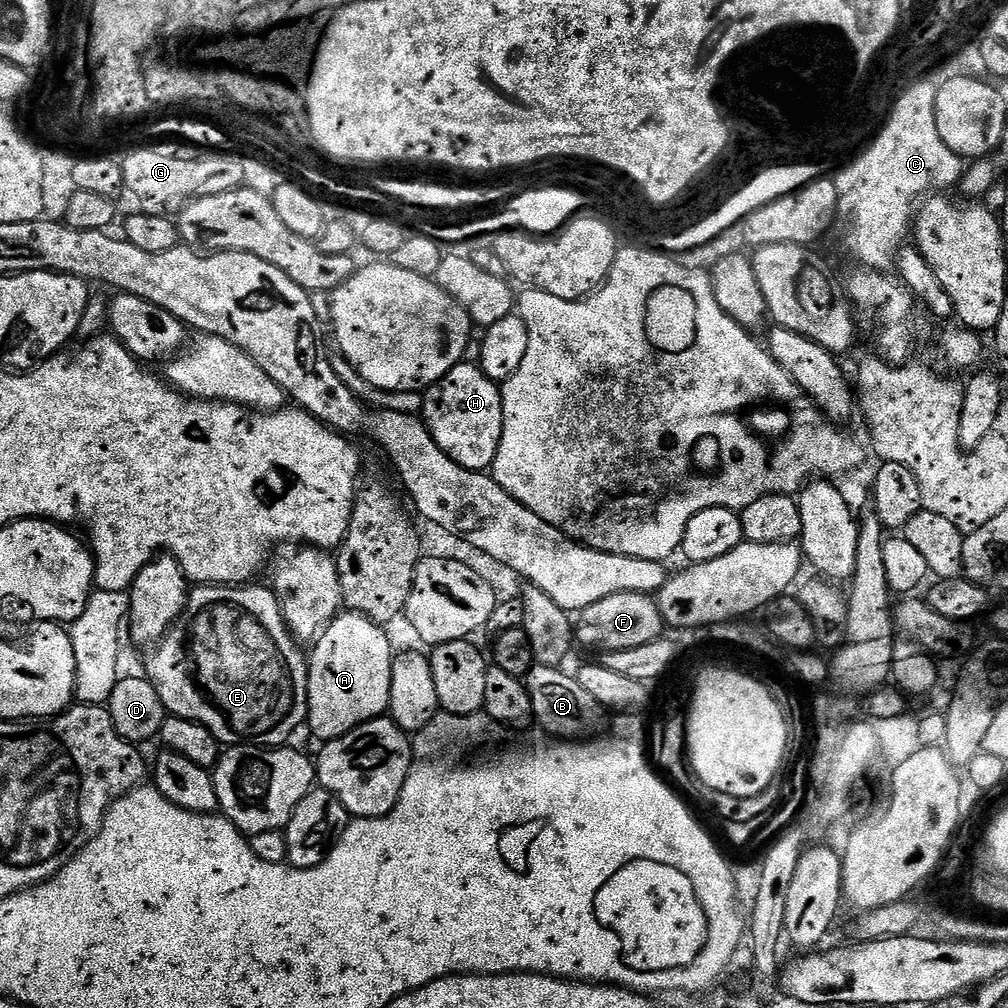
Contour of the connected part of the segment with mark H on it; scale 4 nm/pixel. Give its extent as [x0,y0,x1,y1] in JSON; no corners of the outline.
[422,362,504,471]

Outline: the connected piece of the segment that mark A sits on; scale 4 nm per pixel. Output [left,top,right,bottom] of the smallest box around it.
[308,610,394,742]

